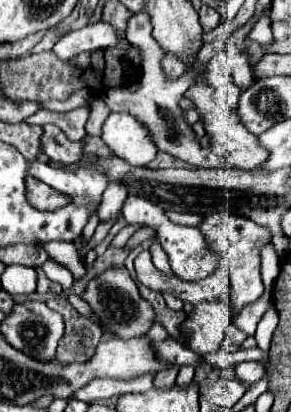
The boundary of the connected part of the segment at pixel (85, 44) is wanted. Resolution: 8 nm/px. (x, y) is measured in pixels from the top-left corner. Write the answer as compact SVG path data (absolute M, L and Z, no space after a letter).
M96 21L94 25L82 27L78 31L70 31L66 33L56 45L54 45L54 53L68 61L72 57L76 57L82 51L94 51L94 49L104 49L104 47L112 47L118 43L118 35L116 29L104 21Z

